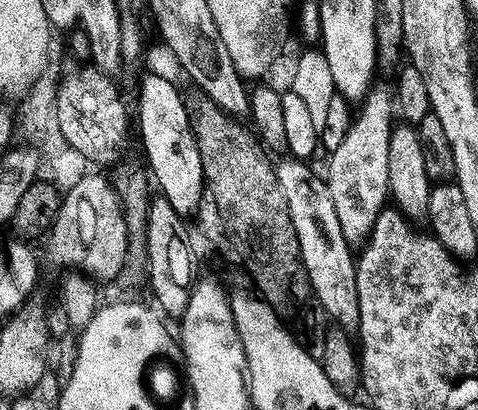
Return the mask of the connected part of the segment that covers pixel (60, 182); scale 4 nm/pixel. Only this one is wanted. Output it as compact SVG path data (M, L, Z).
M57 40L50 43L48 50L48 64L43 74L39 76L27 90L21 108L23 114L17 120L18 133L23 133L29 142L39 143L42 155L45 159L40 161L39 173L42 179L55 185L62 192L69 191L71 186L82 180L88 173L88 160L83 158L83 154L75 150L65 141L62 141L62 132L59 125L59 106L58 106L58 82L60 80L61 65L64 63L65 54L62 46Z

